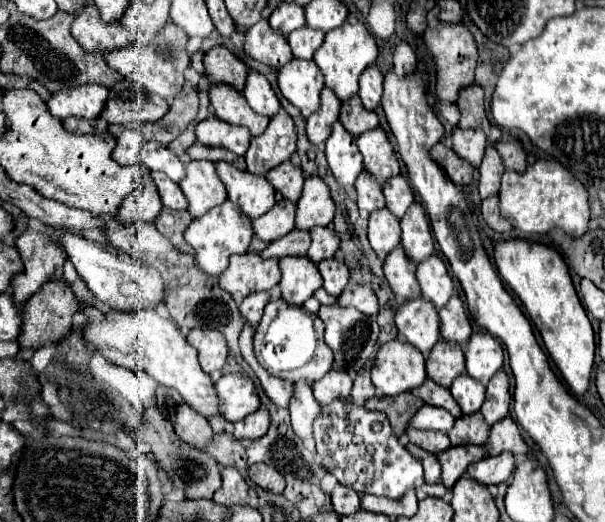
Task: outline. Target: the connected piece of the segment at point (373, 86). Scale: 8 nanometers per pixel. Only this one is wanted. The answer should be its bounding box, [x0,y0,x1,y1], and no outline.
[360,64,382,110]

